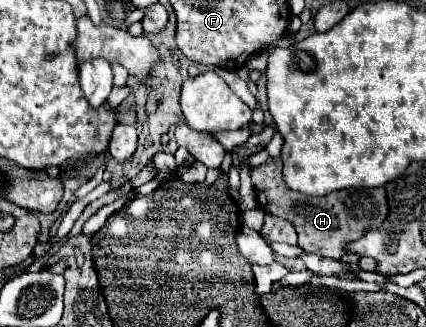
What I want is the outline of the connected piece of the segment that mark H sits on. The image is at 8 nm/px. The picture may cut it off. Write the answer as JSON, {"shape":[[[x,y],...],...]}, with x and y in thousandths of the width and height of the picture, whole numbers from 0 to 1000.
{"shape":[[[634,480],[620,505],[596,511],[592,560],[601,572],[610,633],[638,657],[685,676],[685,688],[695,694],[704,719],[700,755],[709,755],[718,774],[737,774],[751,786],[798,792],[808,780],[808,749],[817,737],[840,731],[854,713],[854,700],[892,688],[901,664],[911,657],[901,572],[803,578],[803,584],[789,584],[761,602],[723,602],[723,596],[676,578],[676,566],[662,547],[662,486],[657,480]]]}

